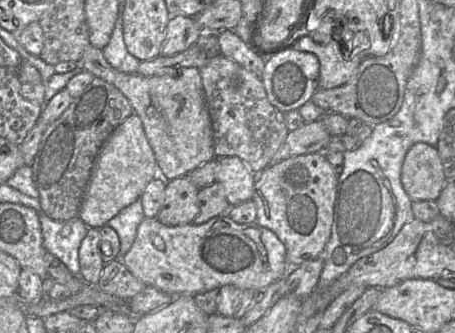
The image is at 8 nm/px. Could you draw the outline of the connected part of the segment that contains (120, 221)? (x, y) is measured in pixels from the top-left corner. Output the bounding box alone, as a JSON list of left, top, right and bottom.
[106,198,144,263]

